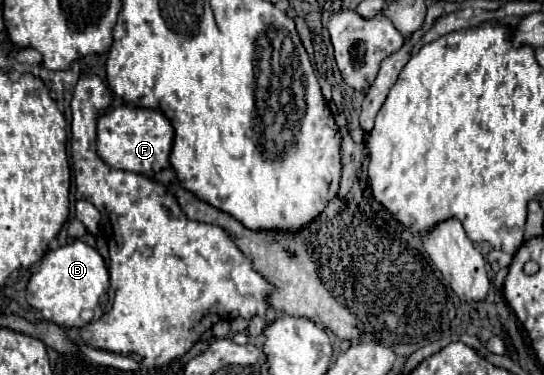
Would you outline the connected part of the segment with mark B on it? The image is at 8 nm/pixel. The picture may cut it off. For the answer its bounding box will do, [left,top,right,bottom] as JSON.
[27,241,109,327]

